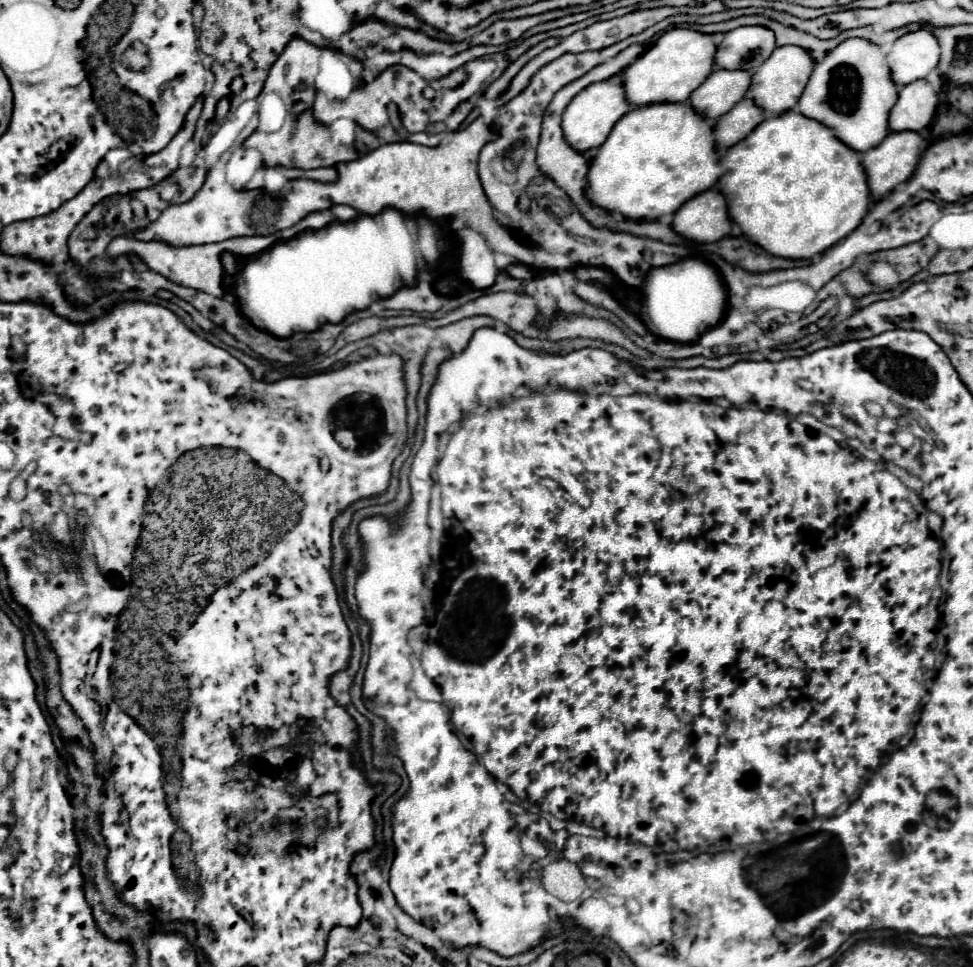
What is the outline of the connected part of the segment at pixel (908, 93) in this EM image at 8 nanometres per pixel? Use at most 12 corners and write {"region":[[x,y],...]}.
{"region":[[918,79],[900,89],[890,129],[928,129],[938,91]]}

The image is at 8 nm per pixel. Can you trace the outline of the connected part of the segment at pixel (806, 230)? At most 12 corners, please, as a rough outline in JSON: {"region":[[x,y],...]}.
{"region":[[784,111],[720,159],[732,221],[810,259],[870,207],[860,153]]}

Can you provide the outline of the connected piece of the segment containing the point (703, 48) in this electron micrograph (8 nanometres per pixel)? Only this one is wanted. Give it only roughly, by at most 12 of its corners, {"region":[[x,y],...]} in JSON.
{"region":[[662,33],[620,81],[632,105],[688,101],[718,35]]}

